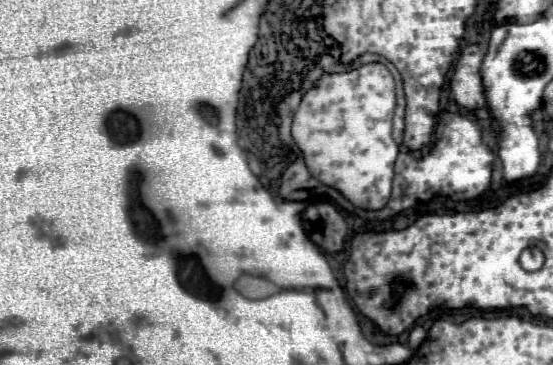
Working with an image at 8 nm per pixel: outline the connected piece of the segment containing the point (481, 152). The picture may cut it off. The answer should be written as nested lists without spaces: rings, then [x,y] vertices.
[[[441,113],[439,115],[439,125],[437,125],[437,139],[433,149],[423,155],[423,157],[415,157],[409,149],[401,149],[397,163],[395,163],[395,179],[393,179],[393,195],[391,201],[385,209],[381,211],[361,211],[355,209],[353,205],[349,205],[349,201],[345,201],[345,197],[323,185],[323,193],[327,193],[339,207],[343,207],[345,211],[357,213],[361,217],[371,217],[371,219],[379,219],[379,221],[387,221],[393,215],[397,215],[403,209],[413,207],[419,201],[429,201],[433,195],[445,191],[445,195],[453,193],[455,201],[461,199],[473,199],[477,195],[481,195],[489,183],[491,183],[491,171],[493,171],[493,153],[489,151],[489,147],[485,147],[481,143],[481,129],[477,125],[475,119],[467,119],[459,113]]]

